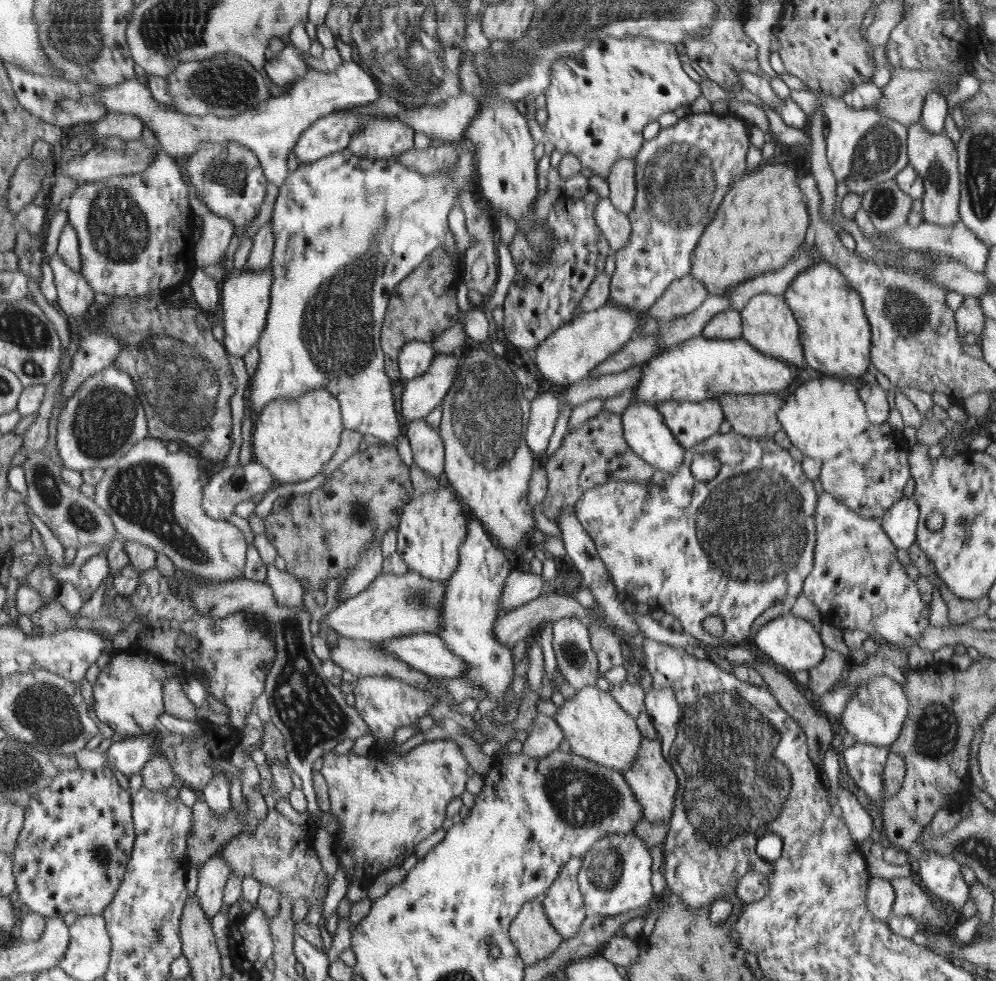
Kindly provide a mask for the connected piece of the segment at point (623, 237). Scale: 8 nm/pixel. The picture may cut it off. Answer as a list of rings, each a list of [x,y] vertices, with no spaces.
[[[600,197],[599,204],[596,204],[595,221],[598,223],[603,235],[608,238],[608,242],[611,242],[613,252],[616,252],[622,247],[628,245],[628,239],[630,239],[630,233],[632,233],[632,226],[629,221],[629,217],[626,213],[620,212],[611,202],[609,197]]]

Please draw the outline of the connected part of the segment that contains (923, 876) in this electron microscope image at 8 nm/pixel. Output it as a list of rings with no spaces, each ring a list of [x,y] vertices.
[[[934,850],[924,853],[919,859],[917,875],[938,900],[962,912],[963,905],[970,897],[970,887],[961,873],[961,864],[954,858],[942,856]]]

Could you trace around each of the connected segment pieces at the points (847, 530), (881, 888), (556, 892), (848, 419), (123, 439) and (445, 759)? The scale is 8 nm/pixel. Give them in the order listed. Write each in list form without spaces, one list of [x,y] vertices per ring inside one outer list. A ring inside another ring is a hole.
[[[824,491],[818,498],[813,520],[816,532],[814,566],[804,579],[803,593],[820,609],[822,621],[832,622],[831,625],[840,631],[867,630],[875,638],[888,640],[904,649],[916,645],[916,637],[930,626],[929,604],[922,601],[917,582],[908,578],[906,567],[898,560],[898,549],[882,530],[880,519],[860,516]]]
[[[871,877],[868,883],[866,906],[868,912],[880,920],[886,921],[892,914],[895,890],[891,881],[880,877]]]
[[[571,858],[560,869],[555,884],[542,897],[551,925],[563,935],[563,939],[575,937],[582,928],[584,918],[587,918],[583,893],[579,890],[579,882],[576,882],[576,874],[582,872],[583,864],[583,859]]]
[[[824,373],[820,378],[794,386],[787,392],[783,408],[778,410],[778,418],[790,442],[801,450],[804,457],[822,462],[834,459],[847,448],[852,437],[867,428],[870,420],[858,391],[850,378]]]
[[[110,365],[82,382],[67,400],[58,420],[57,450],[63,467],[82,473],[116,463],[150,432],[147,412],[140,402],[135,380],[119,367]]]
[[[433,738],[404,755],[384,756],[382,760],[355,755],[352,751],[339,754],[330,750],[323,754],[318,765],[326,781],[330,810],[340,822],[339,830],[334,835],[338,842],[337,858],[349,884],[360,883],[364,876],[376,877],[414,854],[414,848],[434,832],[434,826],[438,830],[444,822],[448,802],[456,796],[462,796],[466,778],[464,772],[468,766],[454,742]]]

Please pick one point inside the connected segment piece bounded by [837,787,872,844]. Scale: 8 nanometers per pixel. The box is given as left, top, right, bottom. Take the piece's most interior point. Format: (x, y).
(859, 822)

